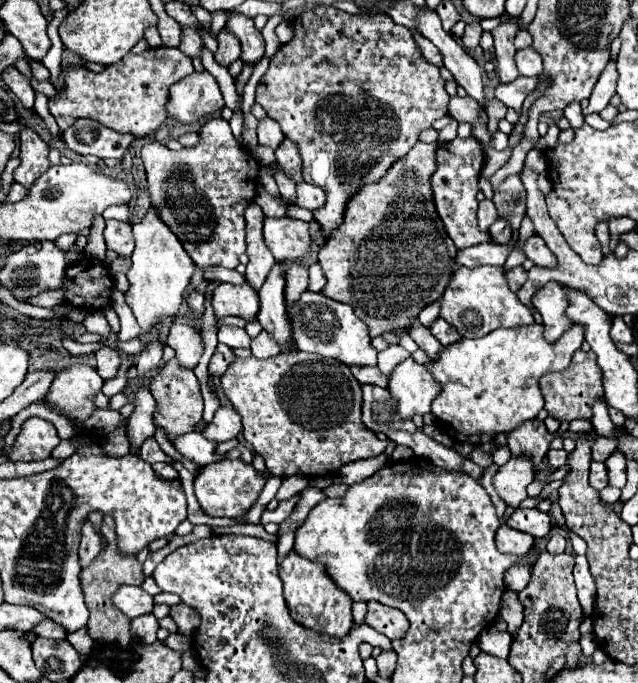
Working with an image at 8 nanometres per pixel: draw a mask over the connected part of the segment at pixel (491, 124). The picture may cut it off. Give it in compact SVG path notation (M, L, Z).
M492 100L488 104L488 128L490 128L490 134L498 128L498 120L504 118L506 114L506 106L500 104L500 100Z

